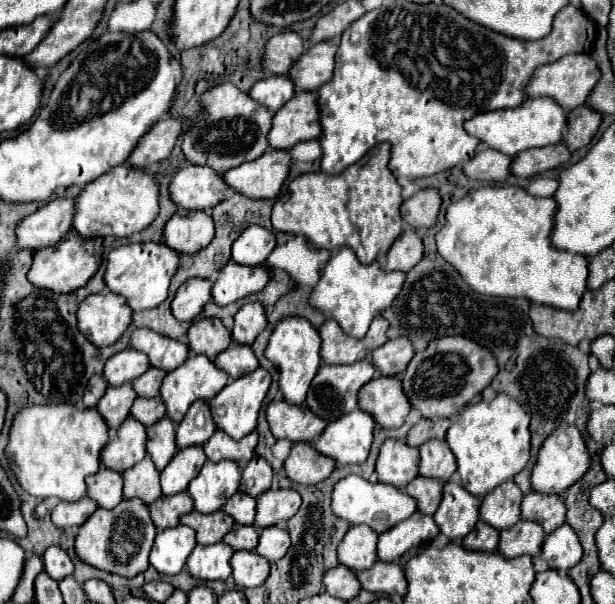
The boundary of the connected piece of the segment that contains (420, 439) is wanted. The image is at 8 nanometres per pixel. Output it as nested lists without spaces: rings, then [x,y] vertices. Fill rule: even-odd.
[[[421,419],[419,423],[415,423],[413,427],[411,427],[411,431],[409,431],[409,435],[407,435],[407,443],[411,445],[411,447],[419,447],[419,445],[423,445],[425,441],[429,441],[429,439],[445,439],[445,433],[447,433],[447,429],[449,429],[449,425],[451,425],[451,421],[449,419],[443,419],[443,421],[431,421],[431,419]]]

